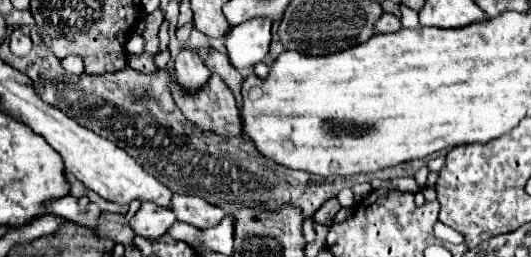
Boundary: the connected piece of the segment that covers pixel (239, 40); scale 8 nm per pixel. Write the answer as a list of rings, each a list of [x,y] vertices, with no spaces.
[[[256,17],[228,31],[228,35],[224,37],[226,49],[236,69],[240,71],[252,69],[256,63],[260,63],[268,55],[270,27],[272,27],[272,19]]]

